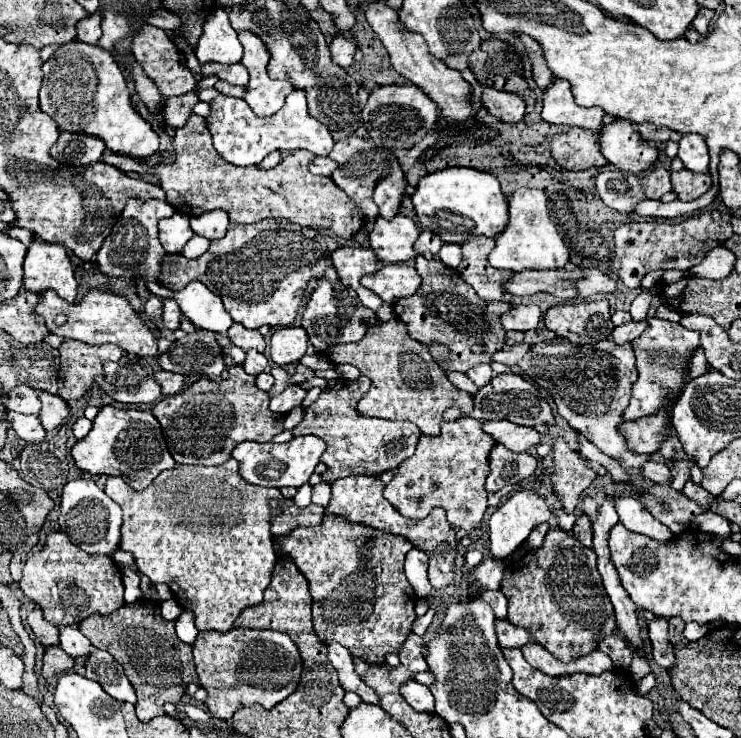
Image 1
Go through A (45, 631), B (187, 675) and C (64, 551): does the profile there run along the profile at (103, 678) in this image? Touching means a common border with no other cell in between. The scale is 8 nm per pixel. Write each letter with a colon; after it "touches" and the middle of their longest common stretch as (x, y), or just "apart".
A: apart
B: touches (123, 670)
C: apart

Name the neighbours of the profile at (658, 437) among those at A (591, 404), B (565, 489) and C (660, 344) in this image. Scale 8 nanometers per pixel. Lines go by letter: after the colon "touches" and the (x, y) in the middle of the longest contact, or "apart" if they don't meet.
A: touches (626, 443)
B: apart
C: touches (645, 415)

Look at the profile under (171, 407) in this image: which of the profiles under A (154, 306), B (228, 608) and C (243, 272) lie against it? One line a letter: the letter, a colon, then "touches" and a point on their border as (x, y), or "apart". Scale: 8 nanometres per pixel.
A: apart
B: touches (204, 464)
C: apart

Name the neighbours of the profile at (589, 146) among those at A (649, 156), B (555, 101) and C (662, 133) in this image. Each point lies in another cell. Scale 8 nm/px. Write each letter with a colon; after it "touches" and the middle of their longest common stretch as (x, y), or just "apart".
A: touches (600, 150)
B: touches (584, 127)
C: apart

